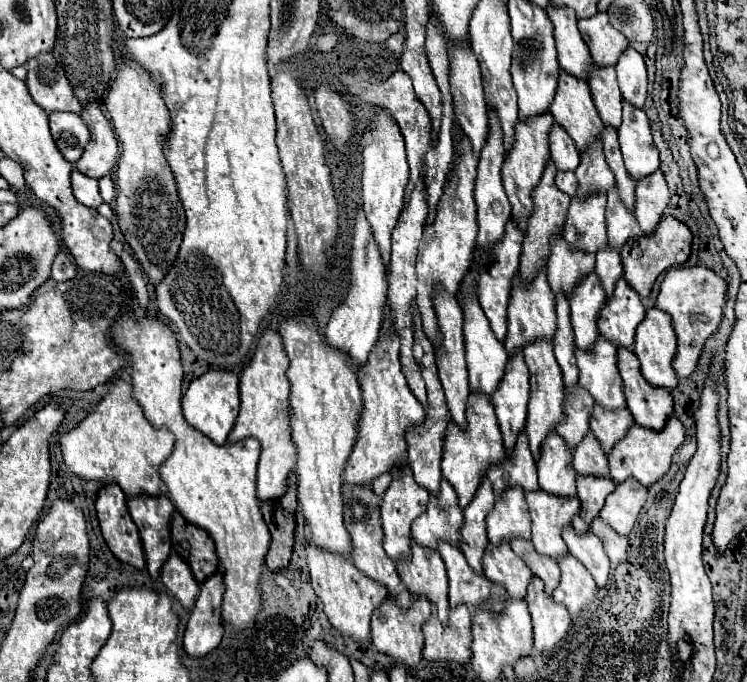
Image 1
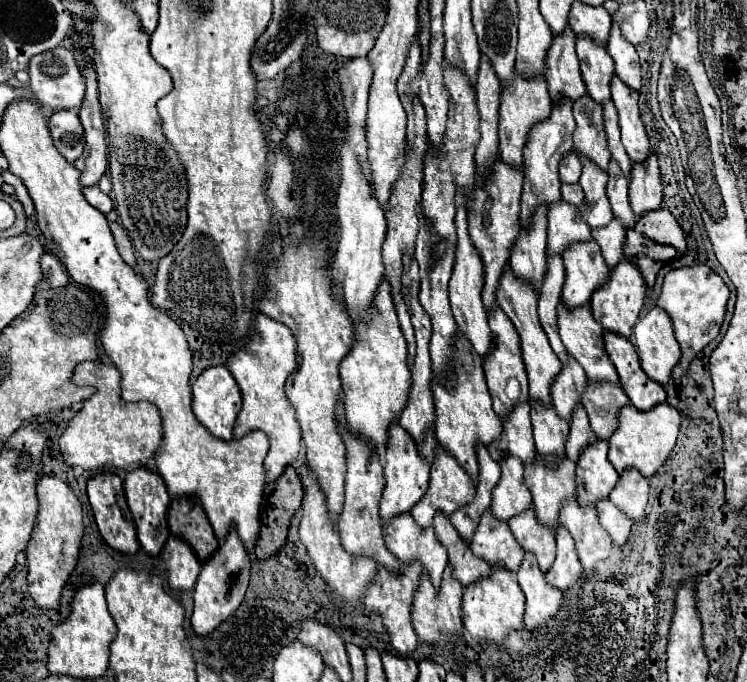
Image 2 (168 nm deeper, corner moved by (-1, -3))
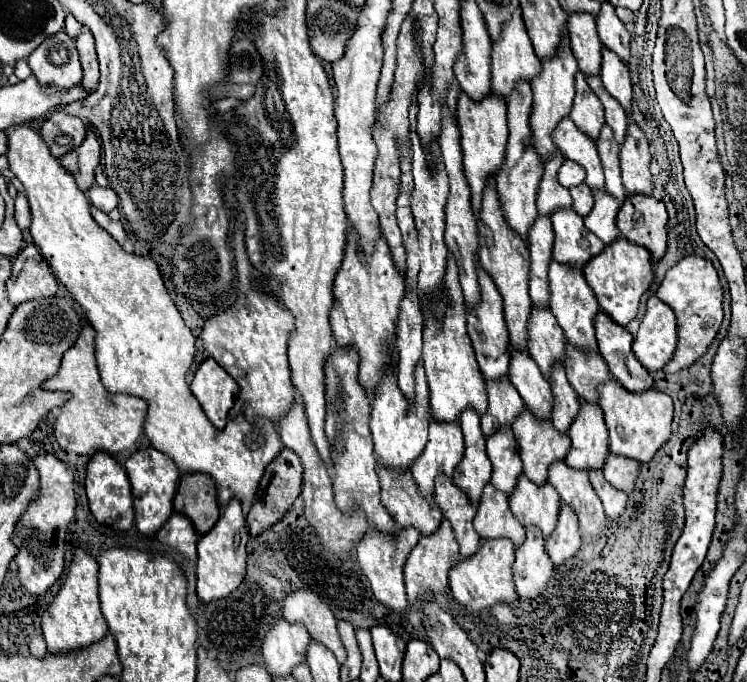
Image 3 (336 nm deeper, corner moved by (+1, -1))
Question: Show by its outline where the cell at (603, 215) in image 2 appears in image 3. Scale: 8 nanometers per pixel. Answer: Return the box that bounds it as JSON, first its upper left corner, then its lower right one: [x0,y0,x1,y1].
[553,118,605,190]

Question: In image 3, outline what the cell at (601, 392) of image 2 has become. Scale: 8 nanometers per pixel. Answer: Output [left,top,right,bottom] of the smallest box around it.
[565,346,611,404]

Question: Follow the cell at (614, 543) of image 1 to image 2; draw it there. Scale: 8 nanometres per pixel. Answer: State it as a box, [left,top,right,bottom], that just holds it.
[597,498,633,546]

